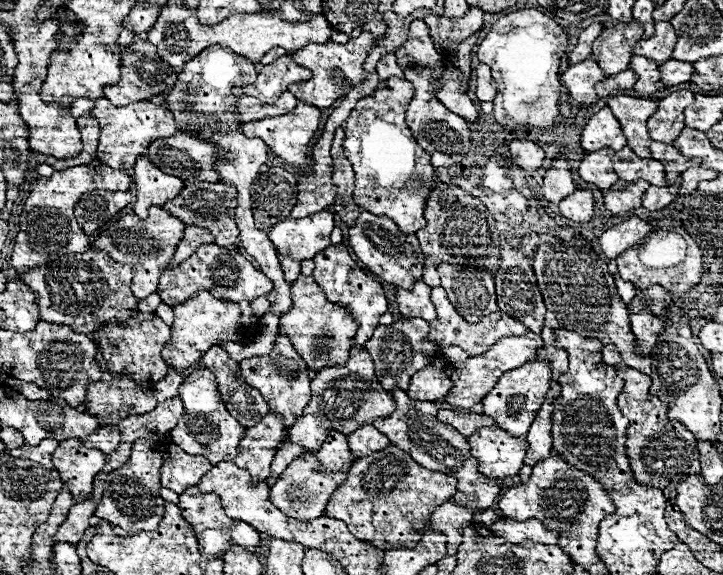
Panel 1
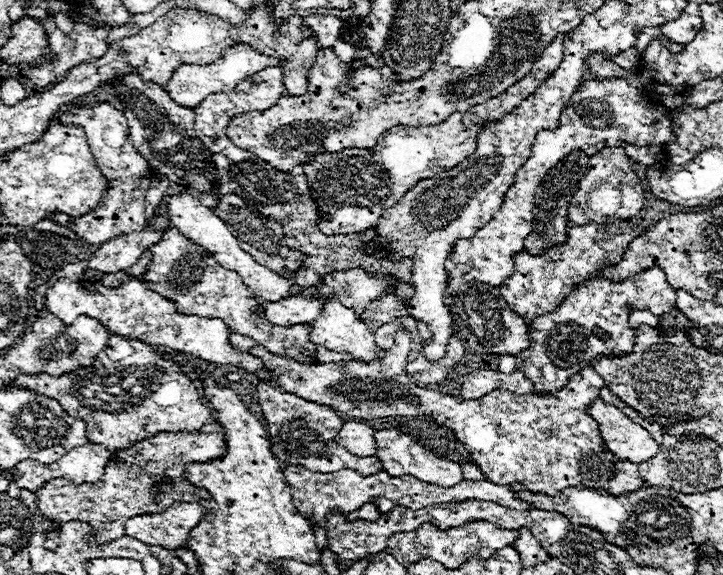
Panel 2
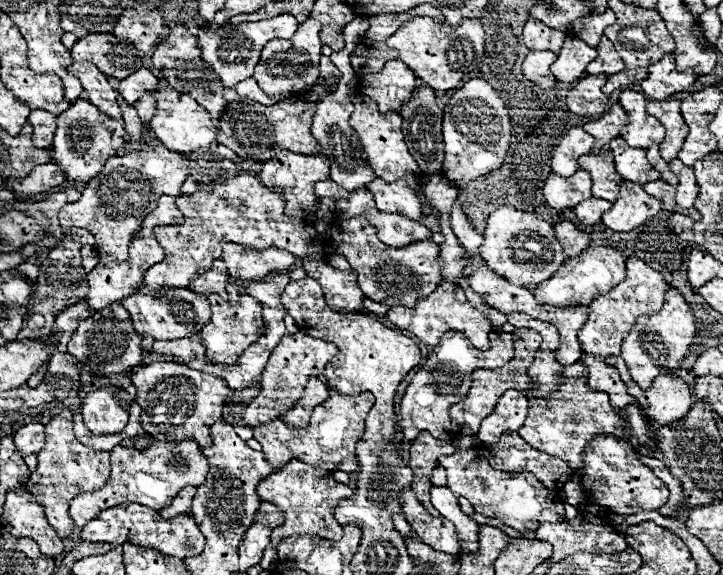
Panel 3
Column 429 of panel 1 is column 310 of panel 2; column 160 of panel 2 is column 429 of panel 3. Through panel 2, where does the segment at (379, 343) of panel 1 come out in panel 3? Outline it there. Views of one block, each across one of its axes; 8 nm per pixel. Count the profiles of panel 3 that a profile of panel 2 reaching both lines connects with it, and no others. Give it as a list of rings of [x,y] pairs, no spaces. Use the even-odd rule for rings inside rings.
[[[362,216],[335,221],[330,230],[330,239],[346,256],[350,266],[358,272],[358,286],[362,286],[362,292],[374,302],[388,306],[404,304],[408,308],[414,308],[418,298],[422,300],[424,296],[434,292],[438,284],[444,282],[438,242],[418,240],[406,248],[390,248],[378,240],[376,228],[370,226]]]

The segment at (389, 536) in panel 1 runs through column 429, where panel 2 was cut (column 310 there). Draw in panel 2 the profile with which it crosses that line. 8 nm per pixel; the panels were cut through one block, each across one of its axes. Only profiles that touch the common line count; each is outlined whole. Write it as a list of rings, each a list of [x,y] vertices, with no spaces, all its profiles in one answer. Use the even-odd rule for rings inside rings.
[[[286,466],[284,468],[284,476],[286,482],[294,488],[294,504],[296,508],[302,512],[302,516],[306,516],[314,526],[322,526],[324,528],[324,520],[326,514],[330,510],[340,510],[342,514],[354,512],[360,506],[364,506],[366,502],[374,502],[374,498],[388,498],[394,506],[408,506],[412,510],[416,508],[424,508],[430,504],[442,504],[442,502],[462,502],[462,500],[470,500],[470,498],[478,498],[478,500],[490,500],[496,504],[506,504],[508,508],[532,508],[530,504],[522,502],[520,498],[516,498],[514,490],[510,486],[500,486],[500,484],[492,484],[488,480],[462,480],[456,486],[436,486],[436,484],[422,484],[420,480],[416,480],[414,476],[390,476],[386,470],[380,470],[374,476],[362,476],[354,470],[338,470],[338,472],[312,472],[306,470],[302,466]]]

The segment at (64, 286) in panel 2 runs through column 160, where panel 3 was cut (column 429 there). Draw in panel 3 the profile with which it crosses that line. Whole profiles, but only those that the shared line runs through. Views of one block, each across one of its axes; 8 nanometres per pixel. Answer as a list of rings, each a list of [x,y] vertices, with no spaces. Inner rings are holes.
[[[450,282],[440,284],[430,296],[418,300],[416,308],[406,308],[406,306],[390,308],[388,310],[388,320],[392,324],[396,324],[398,328],[416,334],[422,340],[422,344],[426,344],[426,346],[436,346],[444,332],[456,330],[456,332],[462,332],[474,344],[474,348],[478,348],[478,350],[488,350],[490,348],[488,334],[492,330],[492,322],[466,300],[464,290],[458,284],[450,284]]]

